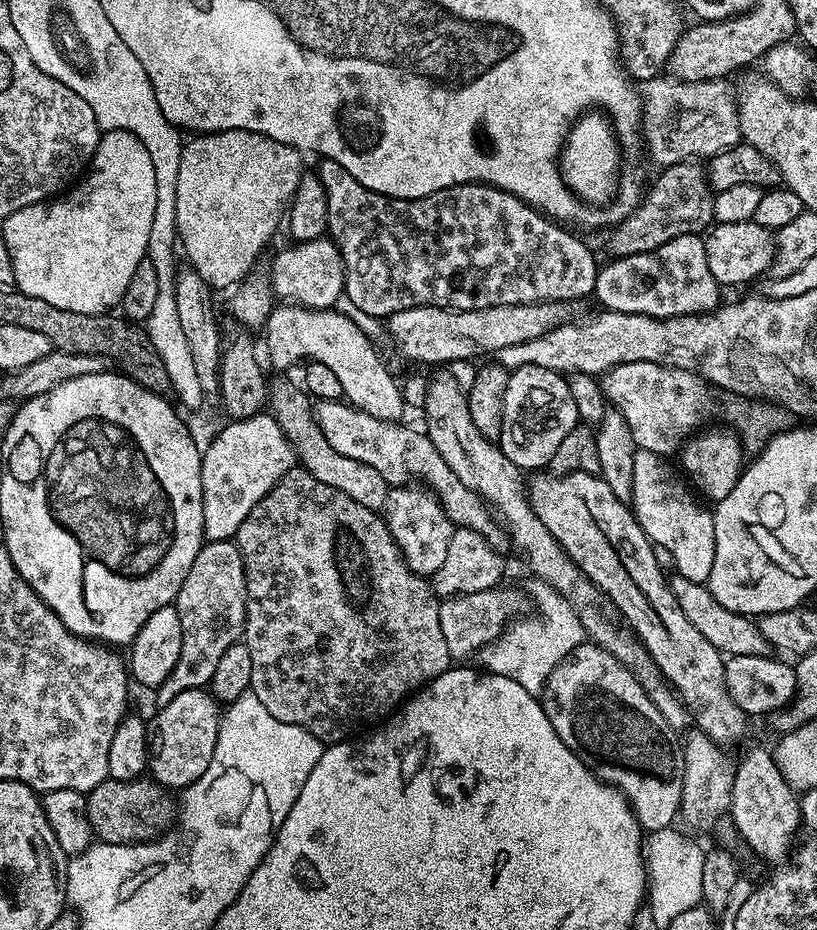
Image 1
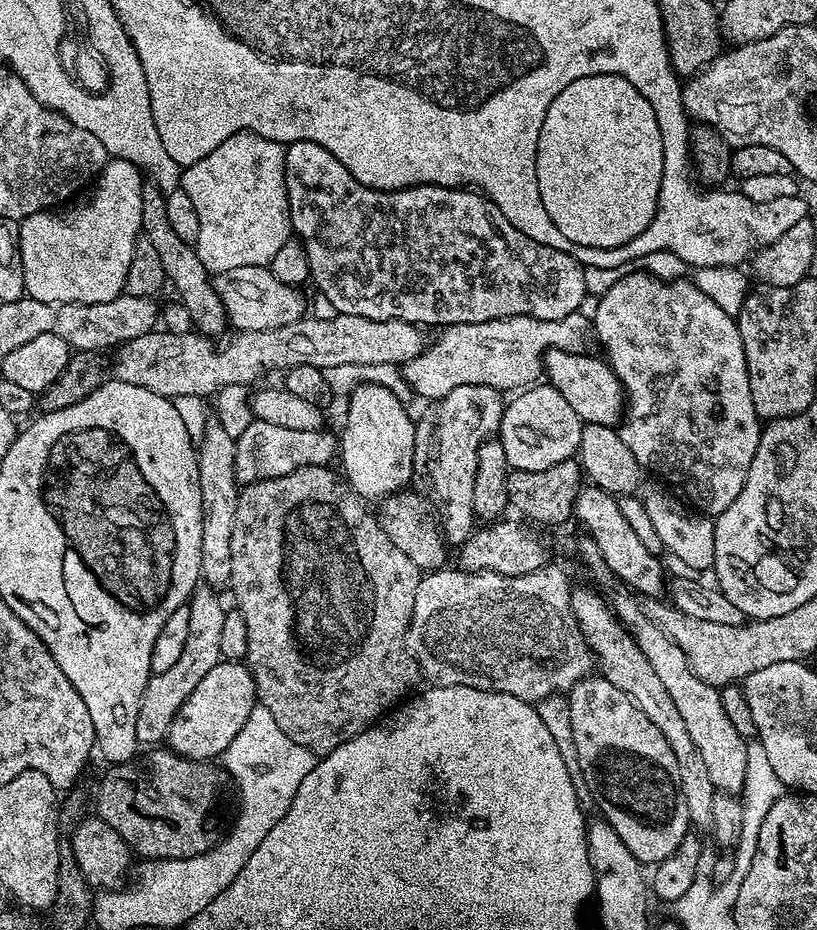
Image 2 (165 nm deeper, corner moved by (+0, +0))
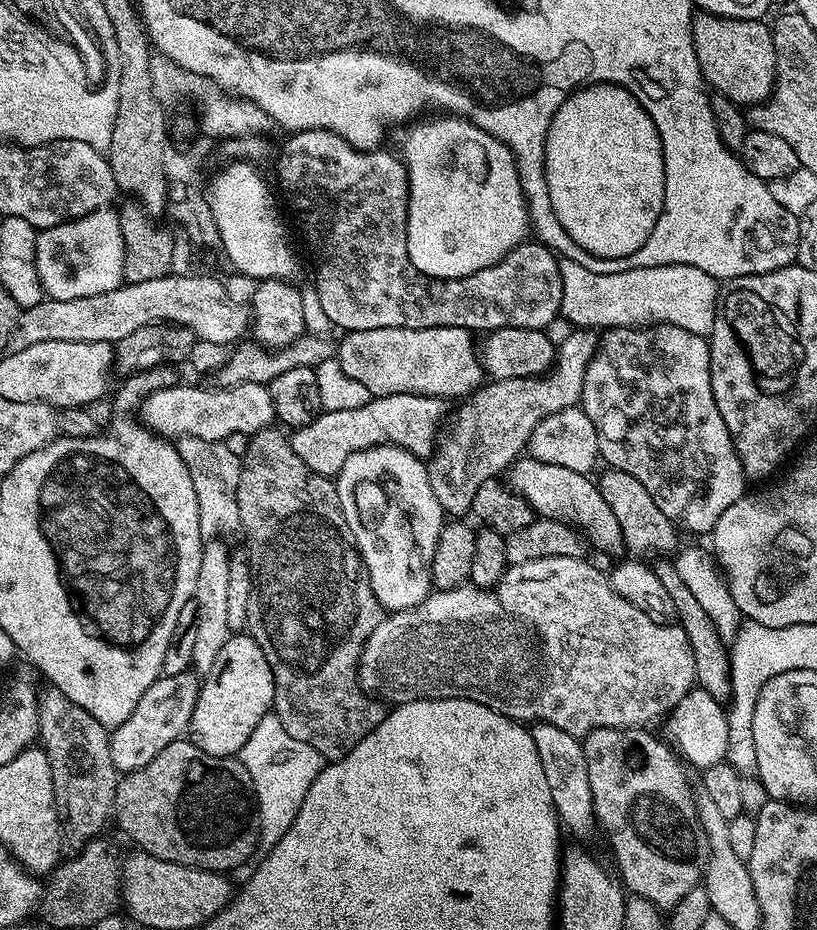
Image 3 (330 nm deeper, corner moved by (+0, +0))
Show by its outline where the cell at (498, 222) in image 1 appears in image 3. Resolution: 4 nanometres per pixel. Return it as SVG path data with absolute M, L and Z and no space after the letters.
M306 128L303 130L297 130L287 137L288 141L280 148L280 157L276 160L276 180L280 183L279 191L282 193L284 191L284 196L288 199L288 204L290 207L296 211L296 216L300 219L300 228L304 231L304 240L306 243L312 247L312 252L316 255L316 279L314 279L314 285L318 292L319 301L322 302L322 307L326 310L326 315L330 318L330 322L337 329L343 330L345 333L350 332L361 332L362 330L378 330L379 328L466 328L471 330L476 334L487 334L490 332L495 332L497 328L538 328L541 330L547 329L549 326L547 324L552 324L561 315L560 307L562 306L562 274L560 273L560 260L558 259L557 253L553 252L552 249L547 248L545 244L539 242L525 242L517 246L516 248L508 249L507 254L497 262L494 266L489 268L483 268L478 270L474 275L467 276L466 278L458 278L457 280L434 280L431 276L422 274L417 268L413 266L408 257L408 251L406 250L406 218L408 217L408 172L404 168L403 161L400 159L399 155L393 154L392 156L385 150L365 150L363 148L357 148L350 146L350 142L346 142L346 138L342 138L338 134L333 132L327 132L326 130L312 130L311 128Z

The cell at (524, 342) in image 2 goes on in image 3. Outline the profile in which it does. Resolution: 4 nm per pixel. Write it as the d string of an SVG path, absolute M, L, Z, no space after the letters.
M379 328L378 330L362 330L361 332L350 332L341 335L339 344L338 340L338 359L342 370L346 375L357 382L362 382L366 389L371 392L373 397L389 396L390 394L414 394L415 396L439 396L441 398L449 398L448 396L460 396L459 398L467 398L485 383L486 373L482 367L481 357L478 355L478 344L474 339L473 333L466 328Z

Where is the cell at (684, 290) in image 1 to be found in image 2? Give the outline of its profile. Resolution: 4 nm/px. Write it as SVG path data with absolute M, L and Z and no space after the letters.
M646 271L627 273L605 293L600 294L595 302L597 302L596 316L591 317L594 336L597 341L601 340L604 343L603 355L614 370L614 374L620 379L626 397L626 411L618 425L622 442L626 442L630 454L634 454L641 469L648 471L649 468L654 475L661 476L656 478L663 481L665 485L671 486L677 493L684 492L680 494L693 509L712 518L719 516L722 510L726 510L726 506L730 506L730 502L734 502L734 498L738 498L738 494L742 494L742 486L746 486L746 478L750 474L750 462L754 462L754 450L758 450L762 431L762 421L760 415L754 410L754 398L750 394L746 350L742 346L742 334L737 317L726 314L722 306L718 306L714 299L703 292L696 292L690 287L689 279L676 279L668 285L656 284L654 277Z

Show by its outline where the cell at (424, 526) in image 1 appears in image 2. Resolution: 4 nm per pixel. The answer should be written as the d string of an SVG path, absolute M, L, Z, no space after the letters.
M457 386L440 400L427 405L421 416L415 421L414 462L412 463L412 484L428 501L433 513L438 517L441 532L449 545L459 546L471 536L477 523L474 514L474 478L478 470L478 446L495 437L500 430L504 417L505 393L490 386Z

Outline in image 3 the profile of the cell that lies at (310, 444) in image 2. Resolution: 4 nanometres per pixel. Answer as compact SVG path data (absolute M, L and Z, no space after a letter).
M378 396L370 399L364 406L352 410L321 411L314 422L291 433L290 443L294 454L298 454L302 462L310 466L310 470L329 478L335 478L340 473L350 454L379 444L396 444L410 454L428 458L436 450L438 437L446 420L444 404L445 401L439 396Z

